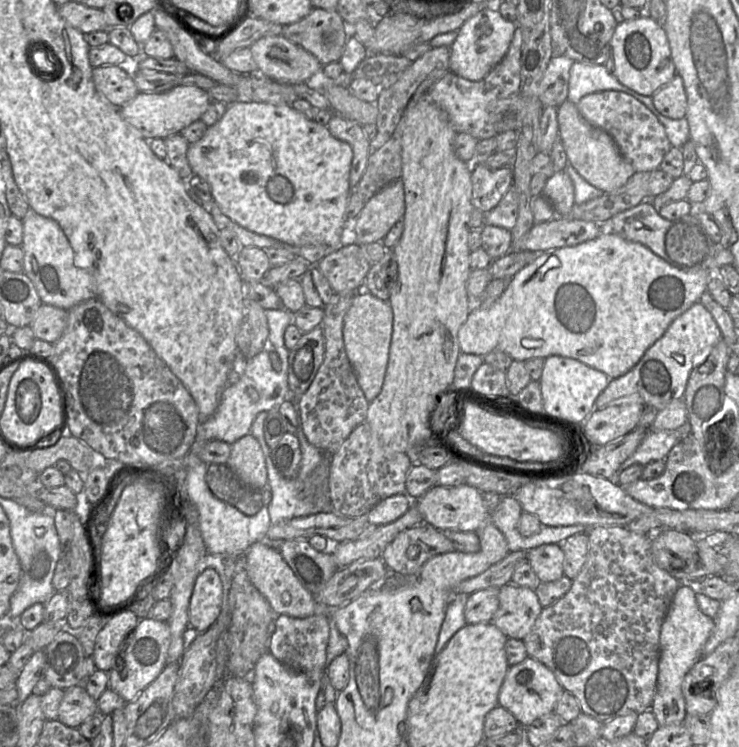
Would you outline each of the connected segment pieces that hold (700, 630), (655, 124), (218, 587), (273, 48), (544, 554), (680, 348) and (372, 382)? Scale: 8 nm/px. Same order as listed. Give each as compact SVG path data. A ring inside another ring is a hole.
M680 584L661 626L657 686L651 705L651 711L660 727L683 724L687 713L682 682L692 666L703 656L704 645L715 627L714 619L705 615L697 604L695 586Z
M608 90L586 95L577 108L586 121L614 139L636 172L658 170L664 156L672 148L664 126L656 116L643 103L624 92Z
M206 568L196 579L189 603L189 626L204 632L217 620L222 606L222 583L213 568Z
M282 35L262 37L250 49L258 72L279 83L300 84L321 74L318 59Z
M545 544L527 552L527 561L540 583L555 582L564 576L561 544Z
M700 302L675 318L663 336L644 353L639 362L625 375L610 379L595 401L595 409L609 405L642 403L662 410L672 401L684 397L691 371L704 363L722 334L710 312Z
M358 290L344 317L343 342L347 358L365 399L370 403L381 392L389 358L393 312L388 301Z

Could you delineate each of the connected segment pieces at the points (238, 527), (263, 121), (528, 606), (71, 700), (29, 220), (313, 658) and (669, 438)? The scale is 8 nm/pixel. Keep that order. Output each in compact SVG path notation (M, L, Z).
M193 452L185 457L186 478L183 482L185 492L198 513L199 528L207 553L223 558L241 558L255 542L263 541L271 525L268 508L262 508L253 516L247 516L234 506L218 499L210 491L205 475L208 464Z
M235 101L227 105L227 109L220 120L207 127L202 138L190 144L187 151L187 159L193 173L209 184L213 200L218 204L224 215L251 232L277 239L291 246L334 246L340 244L345 234L348 234L345 211L348 197L352 191L350 185L352 158L353 150L347 142L335 138L330 133L328 126L321 125L314 120L308 119L291 105L274 105L271 103L242 101Z
M509 583L499 590L499 608L492 623L508 638L523 641L543 609L535 590Z
M83 684L64 690L58 709L58 720L60 722L69 727L78 728L88 718L97 713L97 700L87 693Z
M29 209L21 220L24 252L23 273L32 281L43 304L69 310L86 300L97 298L91 274L76 266L74 251L59 224Z
M280 614L275 621L269 652L285 667L295 672L324 673L329 640L328 617L324 614L294 618Z
M688 421L685 427L673 431L648 430L635 452L622 463L620 471L633 464L646 466L654 461L665 460L670 450L687 434L689 434Z

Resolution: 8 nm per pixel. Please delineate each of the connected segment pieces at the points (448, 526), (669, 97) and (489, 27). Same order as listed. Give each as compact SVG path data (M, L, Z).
M463 484L457 487L436 485L419 500L414 500L423 520L440 531L478 532L489 521L489 508L484 494L475 487Z
M678 74L652 97L655 108L665 117L681 119L687 112L687 94Z
M495 8L479 11L457 31L457 37L450 47L450 71L470 81L483 79L505 57L516 27L515 22L504 19Z

